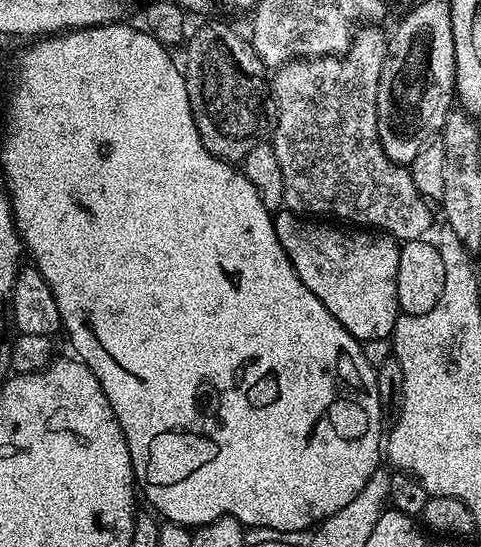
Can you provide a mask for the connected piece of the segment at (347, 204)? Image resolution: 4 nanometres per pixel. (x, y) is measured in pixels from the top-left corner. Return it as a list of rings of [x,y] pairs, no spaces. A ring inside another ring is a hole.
[[[377,24],[362,25],[353,35],[349,51],[343,56],[298,58],[295,62],[276,67],[274,74],[277,75],[271,78],[271,102],[275,107],[271,145],[283,172],[286,211],[298,216],[320,216],[325,220],[340,220],[361,228],[372,228],[404,243],[424,239],[429,234],[434,207],[422,196],[419,188],[415,188],[415,180],[411,180],[408,169],[390,160],[381,147],[377,93],[389,51],[387,34],[381,28]]]

